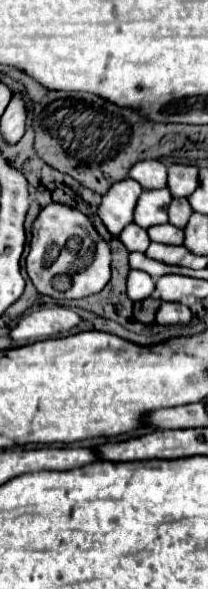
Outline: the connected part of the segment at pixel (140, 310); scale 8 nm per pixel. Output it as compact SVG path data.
M147 297L143 301L137 301L135 307L133 307L133 313L135 313L135 319L141 321L141 323L153 323L155 321L155 313L159 309L159 299L157 297Z

